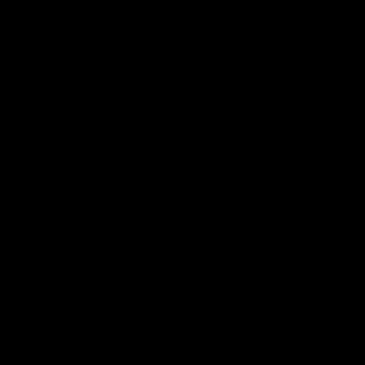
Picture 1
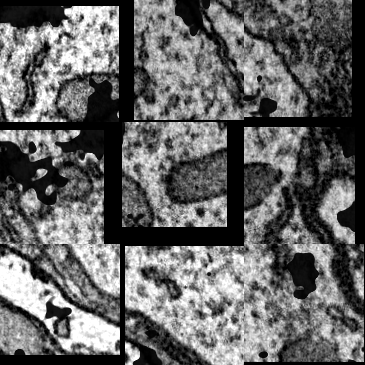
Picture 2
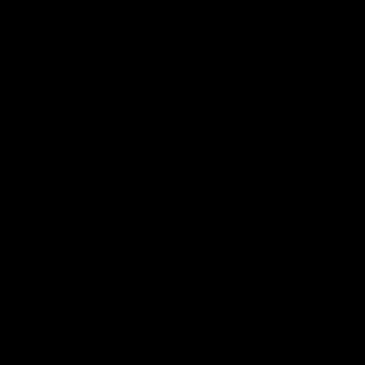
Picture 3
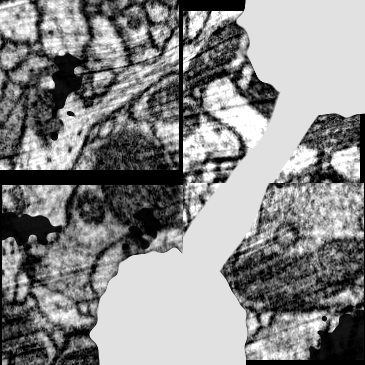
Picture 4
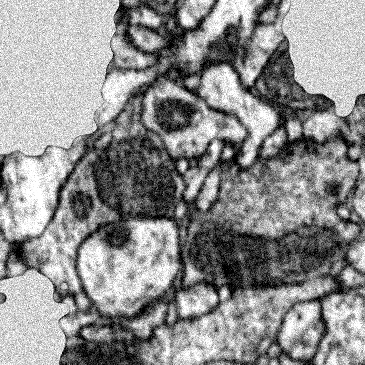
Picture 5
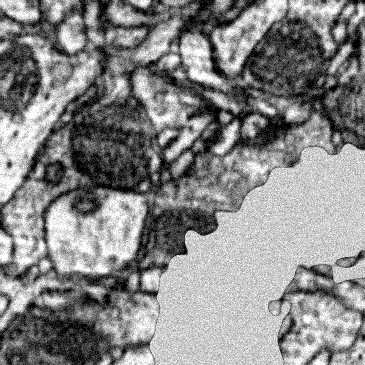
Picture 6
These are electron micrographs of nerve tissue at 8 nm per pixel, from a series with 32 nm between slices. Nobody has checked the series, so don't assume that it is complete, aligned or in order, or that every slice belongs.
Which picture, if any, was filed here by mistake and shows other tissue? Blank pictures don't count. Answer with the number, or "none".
2

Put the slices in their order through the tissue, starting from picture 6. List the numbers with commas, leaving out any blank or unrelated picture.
6, 5, 4

